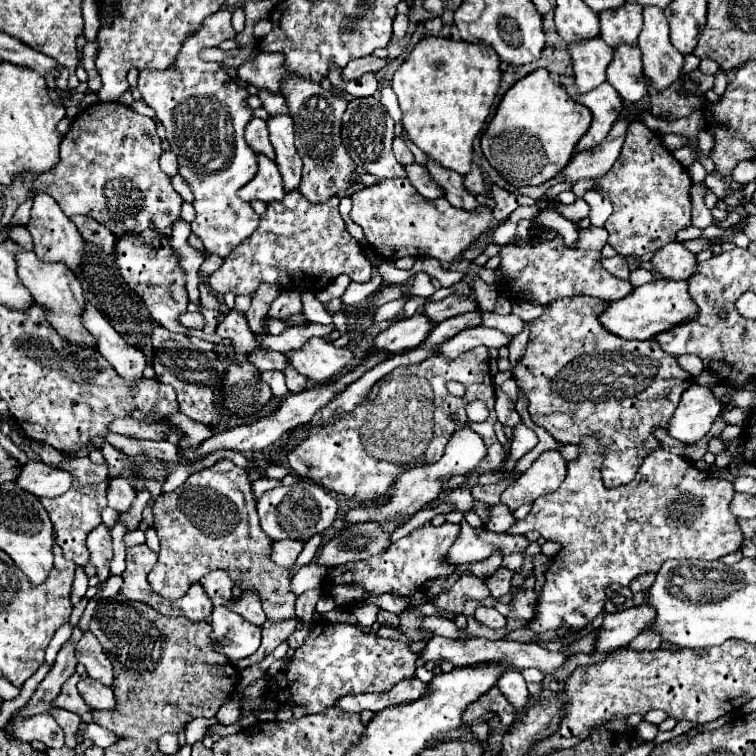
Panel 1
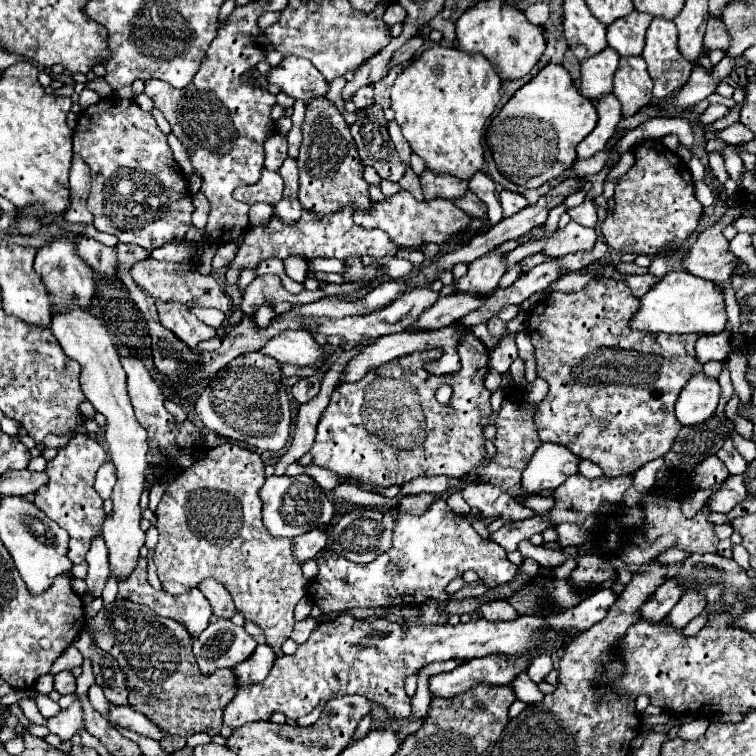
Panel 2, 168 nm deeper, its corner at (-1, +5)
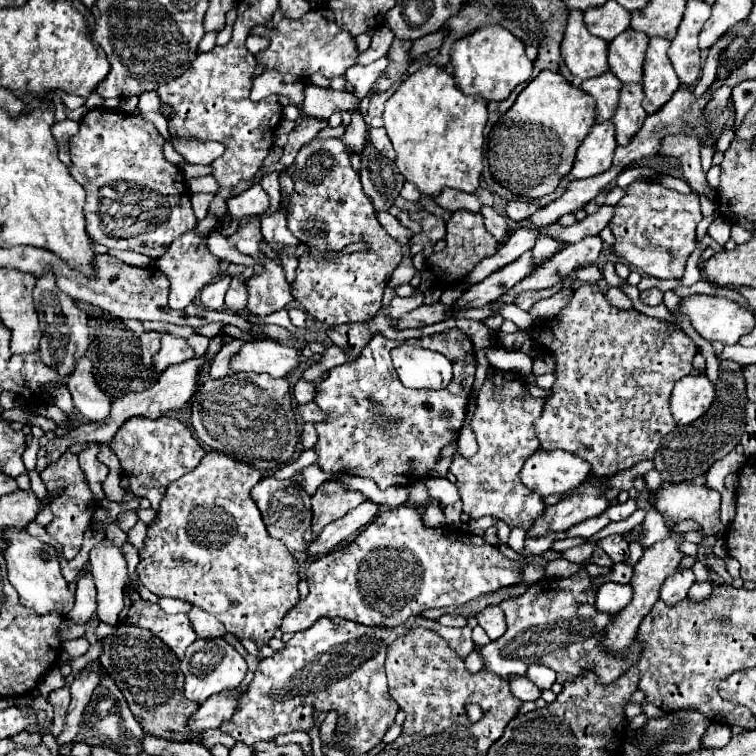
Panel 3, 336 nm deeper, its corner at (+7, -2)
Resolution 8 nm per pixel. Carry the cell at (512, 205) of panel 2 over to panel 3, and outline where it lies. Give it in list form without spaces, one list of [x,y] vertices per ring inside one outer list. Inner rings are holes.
[[[509,201],[509,205],[507,205],[507,217],[509,217],[511,221],[523,221],[523,219],[529,219],[537,209],[541,209],[537,203]]]

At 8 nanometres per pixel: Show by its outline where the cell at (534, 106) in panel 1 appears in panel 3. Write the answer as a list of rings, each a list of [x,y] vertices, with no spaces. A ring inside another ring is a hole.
[[[541,71],[517,97],[515,105],[499,119],[499,123],[489,133],[489,151],[487,159],[491,165],[493,179],[501,179],[505,183],[515,183],[521,189],[531,189],[531,195],[547,195],[553,193],[563,179],[565,173],[571,171],[575,153],[595,123],[595,99],[583,89],[573,87],[561,73]]]

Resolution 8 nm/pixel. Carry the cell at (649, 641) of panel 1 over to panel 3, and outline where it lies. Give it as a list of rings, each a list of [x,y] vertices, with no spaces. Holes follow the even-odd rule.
[[[705,581],[705,583],[693,583],[691,589],[689,589],[689,599],[693,601],[703,601],[711,595],[711,589],[713,589],[713,583],[711,581]]]

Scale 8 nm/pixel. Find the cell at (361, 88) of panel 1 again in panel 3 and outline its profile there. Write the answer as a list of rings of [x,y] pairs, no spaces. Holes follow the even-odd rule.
[[[355,111],[351,115],[351,123],[345,129],[345,135],[341,137],[341,141],[351,153],[361,153],[363,151],[365,141],[367,141],[367,125],[365,125],[365,119],[361,117],[359,111]]]

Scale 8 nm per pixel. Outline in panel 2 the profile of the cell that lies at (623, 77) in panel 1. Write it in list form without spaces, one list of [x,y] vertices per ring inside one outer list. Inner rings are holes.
[[[621,56],[613,78],[613,94],[623,106],[623,116],[633,116],[639,108],[651,102],[653,80],[647,74],[647,64],[641,56]]]

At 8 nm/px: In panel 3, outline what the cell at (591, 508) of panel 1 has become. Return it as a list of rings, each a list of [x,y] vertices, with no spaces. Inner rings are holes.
[[[431,477],[431,479],[425,479],[423,483],[425,483],[429,495],[433,499],[437,499],[439,503],[443,503],[443,505],[451,505],[451,503],[455,503],[455,501],[461,499],[459,491],[457,491],[457,485],[453,485],[447,479],[435,479],[435,477]]]

